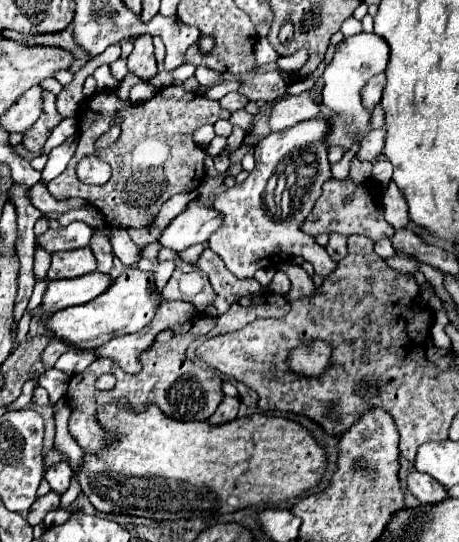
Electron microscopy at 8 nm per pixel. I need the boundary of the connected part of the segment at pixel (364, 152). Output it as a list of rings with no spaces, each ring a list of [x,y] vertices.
[[[382,128],[372,130],[370,136],[366,136],[366,140],[360,144],[356,158],[362,162],[378,158],[378,154],[382,154],[382,150],[384,150],[384,136],[386,136],[386,132]]]

